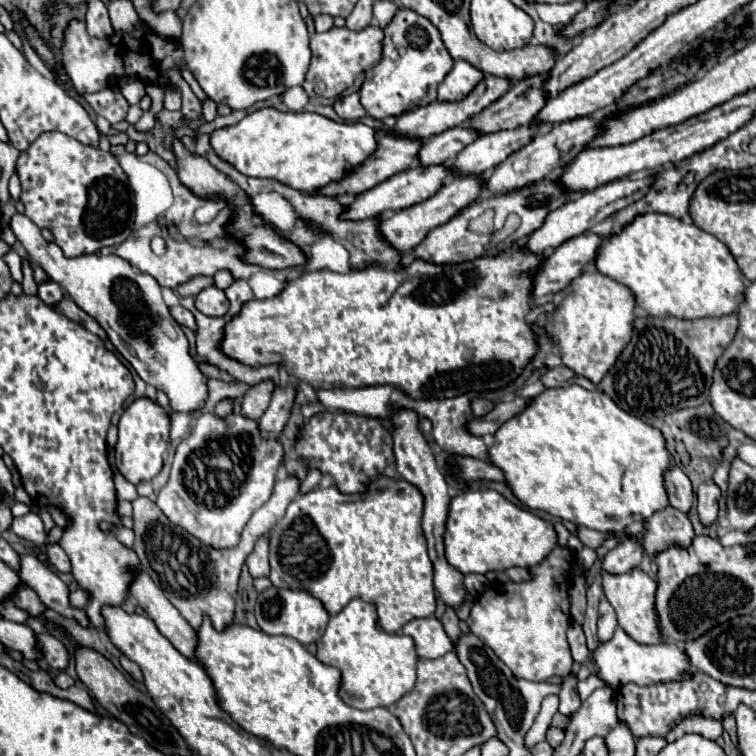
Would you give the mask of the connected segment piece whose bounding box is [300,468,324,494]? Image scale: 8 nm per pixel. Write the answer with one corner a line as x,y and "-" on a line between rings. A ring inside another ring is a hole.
309,468
309,471
307,471
307,476
301,484
300,492
304,494
311,491
320,483
323,477
324,476
321,474
321,471
316,468

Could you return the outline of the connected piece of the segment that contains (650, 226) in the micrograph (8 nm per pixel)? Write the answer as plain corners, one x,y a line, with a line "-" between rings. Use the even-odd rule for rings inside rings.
639,214
621,232
607,236
595,254
595,270
627,286
637,306
651,316
705,318
737,312
745,282
729,252
709,232
673,216

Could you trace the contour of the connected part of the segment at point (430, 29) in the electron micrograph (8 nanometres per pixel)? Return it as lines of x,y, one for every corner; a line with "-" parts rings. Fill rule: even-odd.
401,8
393,22
385,28
381,62
365,72
365,82
359,90
361,104
375,120
399,116
417,106
431,104
437,100
437,86
451,72
451,68
453,58
449,56
439,30
417,12

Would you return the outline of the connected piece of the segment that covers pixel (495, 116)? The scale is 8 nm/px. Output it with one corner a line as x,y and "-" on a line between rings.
545,76
513,82
511,90
495,100
495,104
489,104
483,112
473,116
469,124
475,124
475,128
479,128
479,134
491,134
507,128
519,128
519,124
529,124
547,102
543,82

